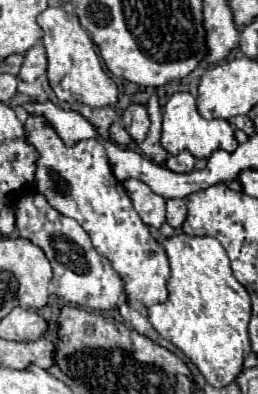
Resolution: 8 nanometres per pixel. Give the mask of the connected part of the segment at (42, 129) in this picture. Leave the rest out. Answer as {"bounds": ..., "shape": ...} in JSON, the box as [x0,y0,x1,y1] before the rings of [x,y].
{"bounds":[24,114,170,308],"shape":[[[30,114],[28,120],[24,122],[26,128],[26,142],[32,144],[38,152],[38,160],[36,160],[36,180],[34,186],[40,194],[44,194],[44,198],[48,198],[48,204],[76,220],[90,236],[94,248],[98,254],[102,254],[104,258],[110,260],[112,268],[120,274],[122,282],[124,282],[124,292],[128,296],[130,304],[142,304],[144,308],[152,306],[152,304],[160,304],[168,300],[168,278],[170,278],[170,266],[168,266],[168,256],[164,254],[164,248],[152,238],[148,226],[142,222],[142,218],[136,214],[124,186],[114,178],[106,150],[102,146],[100,140],[90,138],[84,142],[76,142],[76,146],[66,146],[64,140],[56,134],[56,130],[52,130],[52,126],[48,126],[48,122],[44,122],[44,118]]]}

